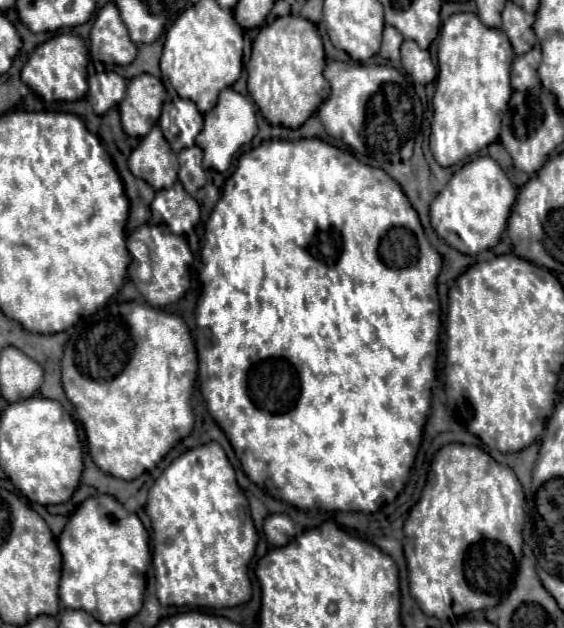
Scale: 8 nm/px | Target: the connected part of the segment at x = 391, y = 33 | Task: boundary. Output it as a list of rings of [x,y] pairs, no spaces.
[[[386,25],[384,27],[384,37],[382,37],[382,47],[380,47],[380,57],[390,59],[390,61],[398,61],[400,59],[400,45],[402,45],[404,37],[400,35],[398,29]]]

